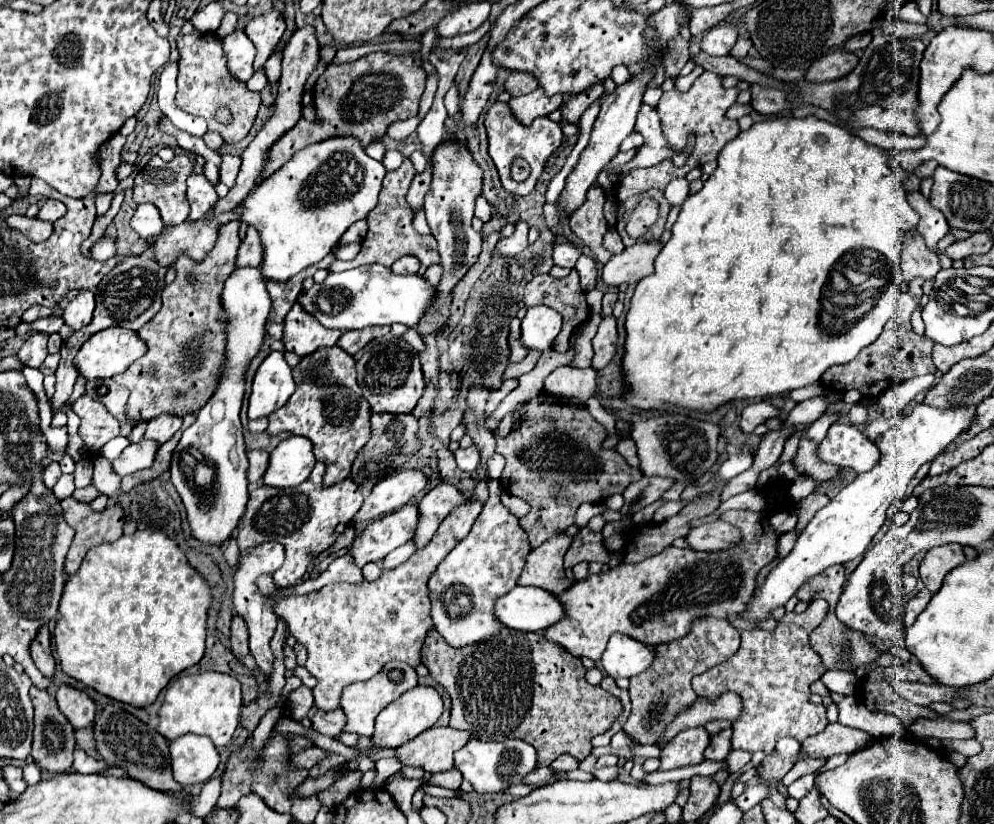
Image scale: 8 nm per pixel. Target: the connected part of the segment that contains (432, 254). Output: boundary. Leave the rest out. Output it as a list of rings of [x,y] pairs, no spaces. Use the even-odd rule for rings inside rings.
[[[409,159],[403,161],[403,165],[397,171],[391,171],[385,175],[383,179],[383,189],[379,193],[379,203],[377,207],[367,215],[367,223],[369,223],[369,231],[367,237],[361,243],[361,251],[353,261],[335,261],[329,271],[345,271],[351,267],[359,267],[359,265],[371,265],[371,263],[381,263],[385,267],[391,267],[399,257],[403,255],[415,255],[421,259],[421,265],[429,267],[439,263],[439,253],[437,253],[437,245],[435,245],[435,237],[431,235],[419,235],[413,229],[413,211],[405,201],[405,193],[409,189],[409,183],[415,175],[413,163]]]

